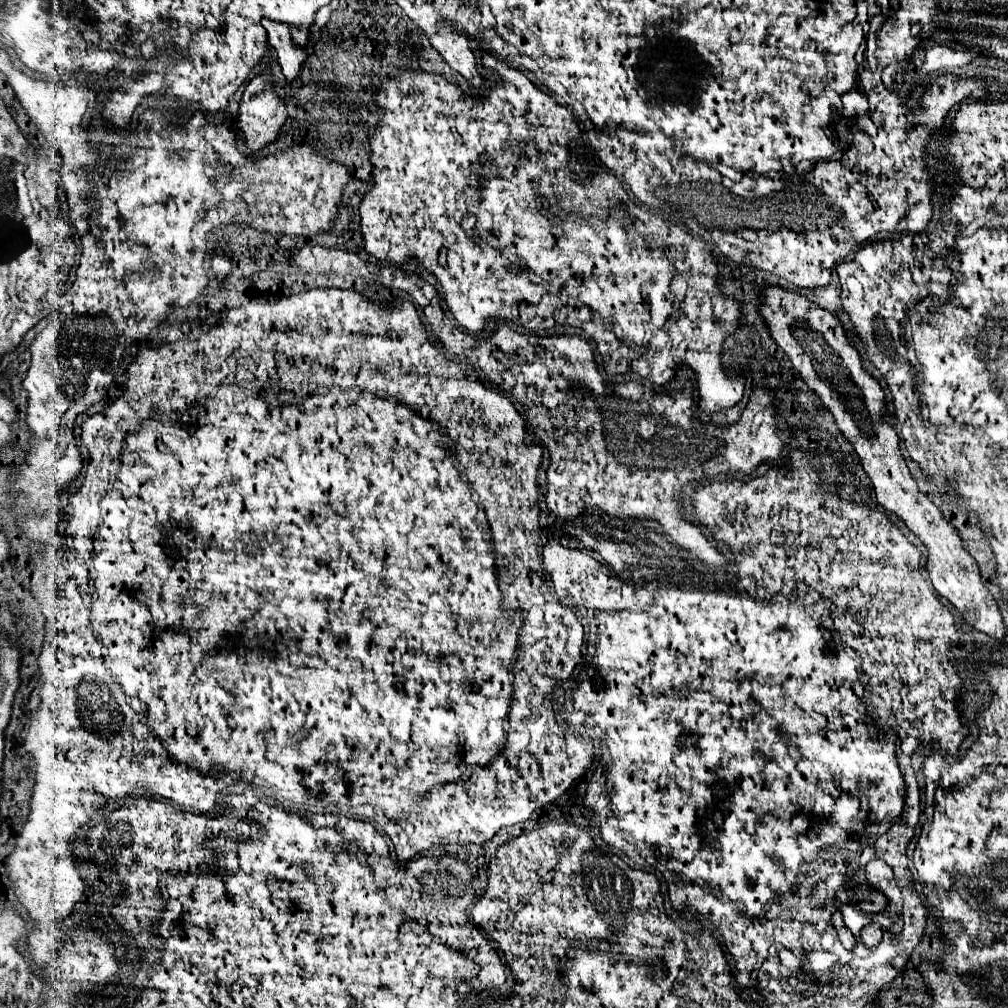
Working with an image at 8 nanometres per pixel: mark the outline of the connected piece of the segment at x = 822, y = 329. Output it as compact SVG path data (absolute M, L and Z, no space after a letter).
M768 286L766 290L762 290L760 314L764 316L776 344L792 360L796 372L820 396L820 400L832 412L842 434L856 448L860 462L874 484L878 502L886 510L902 518L904 524L928 548L926 568L936 592L954 604L966 624L1002 642L1006 636L1006 626L1002 622L996 600L984 586L976 560L962 548L958 532L942 518L940 510L932 504L932 500L920 494L916 482L912 480L898 446L896 430L882 416L884 390L880 388L878 380L862 368L860 354L854 346L850 346L842 322L808 298L780 286Z

